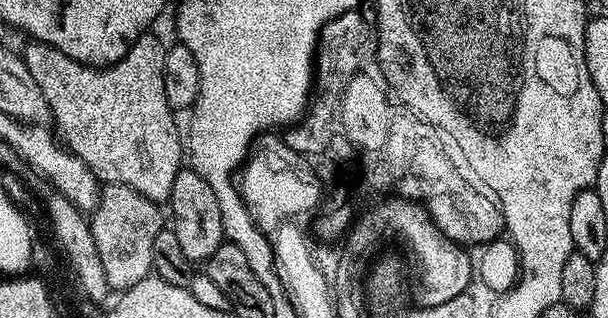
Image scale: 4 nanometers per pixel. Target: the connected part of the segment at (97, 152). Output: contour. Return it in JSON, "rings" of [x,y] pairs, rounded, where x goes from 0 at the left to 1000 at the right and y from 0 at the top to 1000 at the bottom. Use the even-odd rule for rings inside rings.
{"rings":[[[250,107],[227,116],[207,179],[179,211],[130,198],[122,179],[109,179],[102,154],[61,123],[46,129],[36,157],[36,182],[43,217],[49,217],[49,242],[63,255],[63,280],[69,280],[69,305],[76,305],[76,330],[86,346],[84,384],[92,387],[90,409],[102,428],[112,472],[158,547],[166,579],[214,582],[214,594],[234,607],[234,619],[270,645],[281,629],[286,557],[293,557],[299,531],[299,425],[289,415],[289,362],[276,327],[268,264],[273,135]]]}

